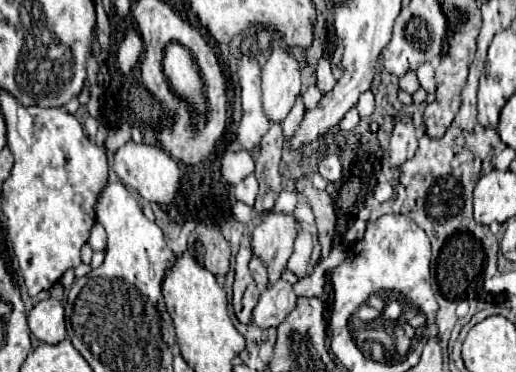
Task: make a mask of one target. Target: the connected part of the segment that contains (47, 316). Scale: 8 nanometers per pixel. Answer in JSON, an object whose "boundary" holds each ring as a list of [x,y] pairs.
{"boundary":[[[47,298],[35,304],[35,308],[29,312],[29,328],[39,342],[61,342],[65,338],[65,316],[61,302]]]}

